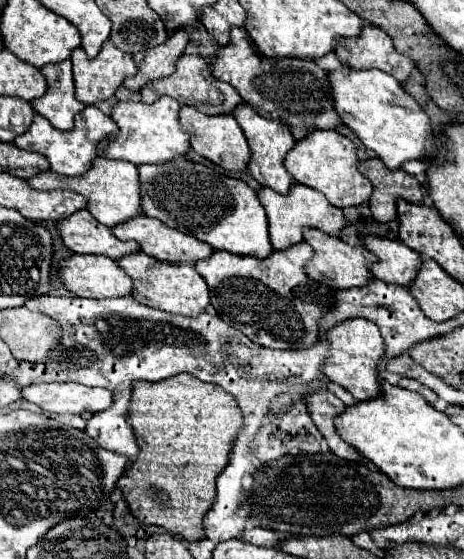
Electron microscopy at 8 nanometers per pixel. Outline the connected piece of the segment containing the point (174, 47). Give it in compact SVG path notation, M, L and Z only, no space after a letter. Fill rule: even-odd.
M175 31L173 35L167 37L165 43L149 49L149 51L141 51L141 53L133 55L139 71L135 77L125 79L123 85L129 91L141 91L141 87L145 83L161 79L161 77L169 77L175 71L175 61L183 55L187 41L189 41L189 37L185 31Z

